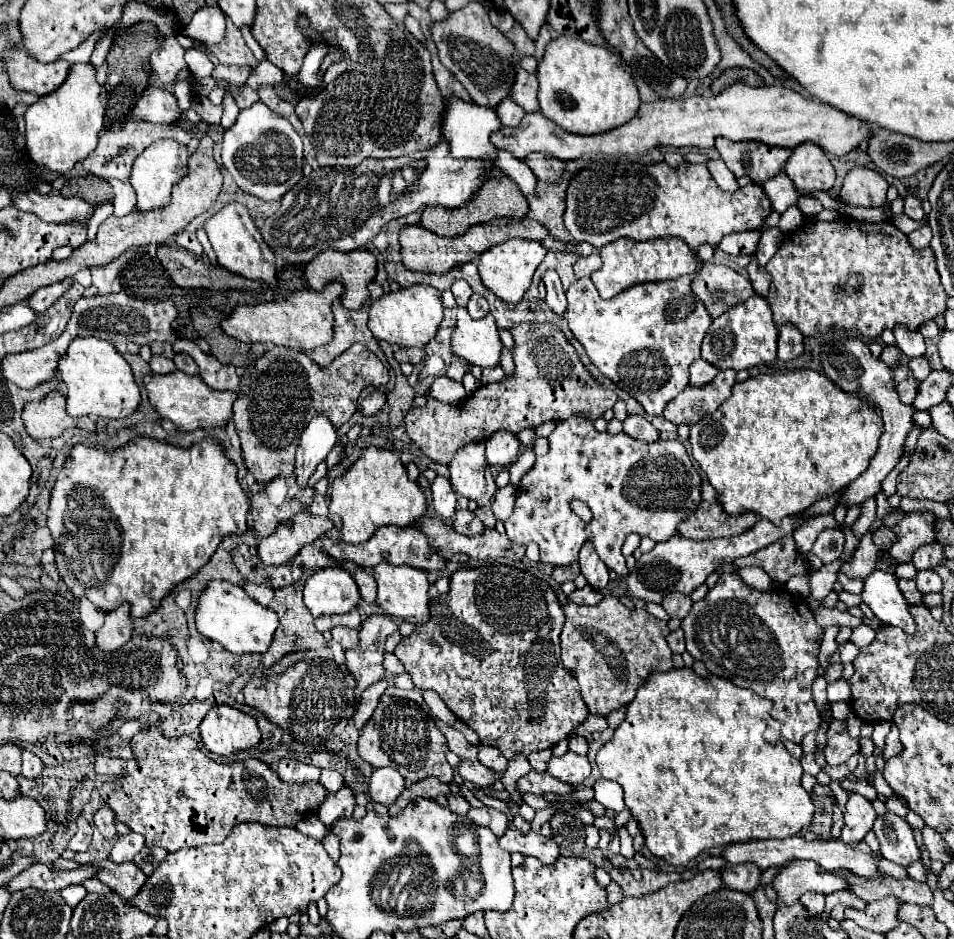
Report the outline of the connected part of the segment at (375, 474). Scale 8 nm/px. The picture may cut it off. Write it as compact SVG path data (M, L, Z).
M365 447L361 457L331 485L329 511L343 521L341 541L363 543L381 525L407 527L425 513L425 495L415 481L407 477L407 469L399 459L399 453L389 449Z

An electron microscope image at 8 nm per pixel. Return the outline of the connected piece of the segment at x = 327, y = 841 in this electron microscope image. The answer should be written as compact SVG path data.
M327 833L327 835L323 837L323 841L321 841L321 843L325 845L325 849L327 849L329 857L331 857L333 861L337 861L337 859L339 859L339 839L337 839L333 833Z

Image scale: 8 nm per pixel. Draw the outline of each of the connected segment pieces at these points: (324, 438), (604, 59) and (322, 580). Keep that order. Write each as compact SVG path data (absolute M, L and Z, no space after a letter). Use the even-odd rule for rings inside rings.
M317 415L309 421L305 431L301 433L295 461L295 475L301 487L307 485L309 477L315 473L315 467L325 461L327 453L337 443L337 429L325 415Z
M577 37L553 39L537 67L541 113L569 133L605 133L621 127L637 113L641 101L633 77L609 49Z
M327 567L313 573L305 581L303 595L313 617L347 613L359 603L357 583L343 567Z

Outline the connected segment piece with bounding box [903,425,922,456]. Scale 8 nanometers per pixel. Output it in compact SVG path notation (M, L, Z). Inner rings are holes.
M916 425L913 426L912 430L906 437L903 456L910 455L915 452L914 446L916 446L918 438L922 432L922 429Z

